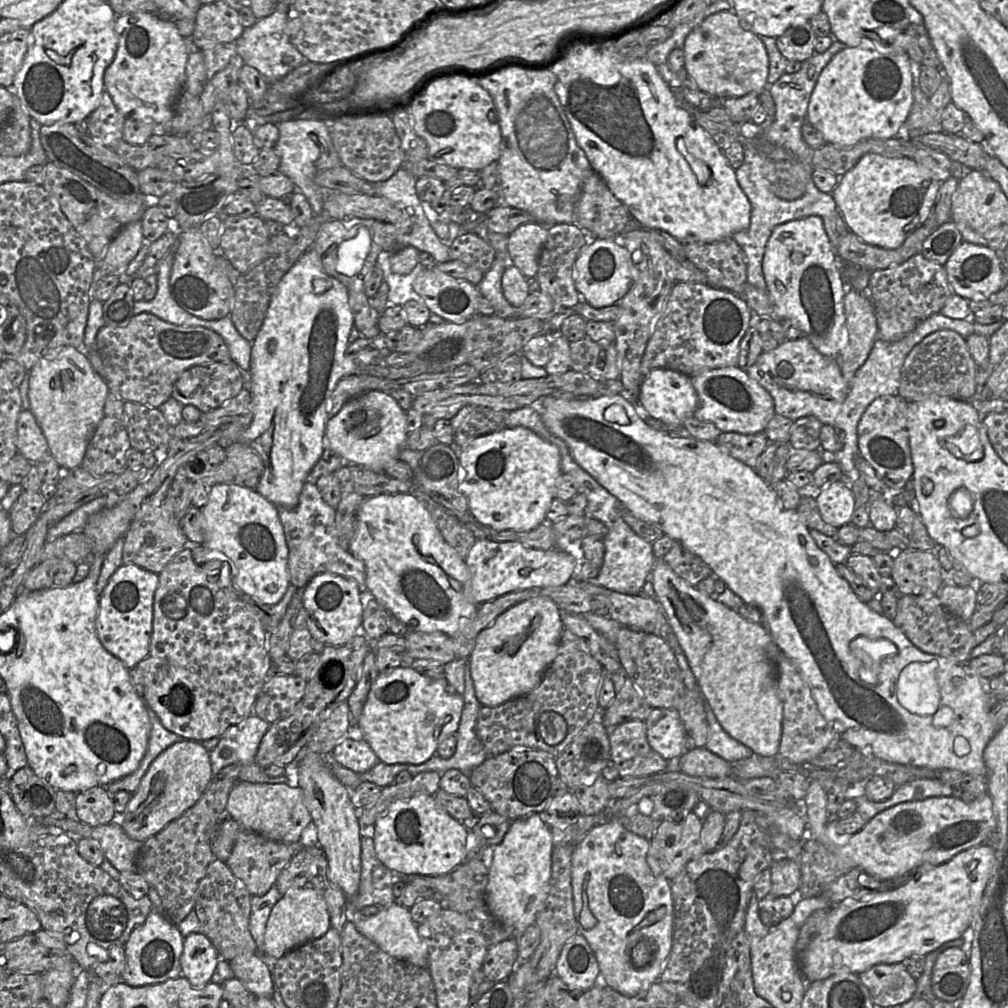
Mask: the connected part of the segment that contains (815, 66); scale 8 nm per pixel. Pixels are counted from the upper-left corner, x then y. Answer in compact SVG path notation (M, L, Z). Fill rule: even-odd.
M833 38L829 49L820 54L814 53L809 59L801 63L798 72L784 73L772 86L769 86L776 107L775 119L770 125L756 125L752 121L739 125L740 134L748 140L743 140L744 163L739 169L735 170L736 179L751 203L751 218L749 227L735 233L732 238L744 252L747 265L747 282L761 290L766 290L763 274L766 244L777 225L809 216L819 216L823 220L824 229L832 247L835 249L838 245L840 236L835 229L835 219L839 211L831 193L820 191L810 178L804 195L799 199L788 201L777 197L771 191L771 183L773 183L773 176L777 170L788 170L791 166L812 164L814 150L804 141L801 128L807 114L810 97L821 71L832 57L845 47L847 46ZM771 147L784 148L794 154L795 158L791 161L775 161L768 157L768 149Z

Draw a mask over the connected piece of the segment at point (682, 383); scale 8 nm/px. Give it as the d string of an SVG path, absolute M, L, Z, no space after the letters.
M666 368L652 369L642 379L638 402L648 417L658 420L668 427L682 427L685 420L693 417L698 407L698 397L691 376Z

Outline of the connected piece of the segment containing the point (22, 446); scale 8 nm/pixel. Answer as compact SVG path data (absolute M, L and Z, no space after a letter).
M30 409L22 410L17 421L17 451L35 464L49 452L47 439Z

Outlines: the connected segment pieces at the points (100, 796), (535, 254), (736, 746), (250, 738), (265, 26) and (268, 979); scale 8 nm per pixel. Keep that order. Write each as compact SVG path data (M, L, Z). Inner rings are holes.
M102 786L76 793L73 817L91 827L115 822L117 815L112 796Z
M537 222L520 225L509 235L508 253L525 277L536 276L547 237L548 226Z
M706 704L709 726L705 748L727 762L736 762L751 757L754 753L748 747L730 737L717 721L712 709Z
M251 714L237 725L230 726L219 739L218 744L209 752L212 775L219 773L224 767L230 764L238 764L241 769L239 772L239 781L262 784L282 784L285 783L291 787L299 786L298 780L289 780L287 777L269 777L263 769L255 763L255 756L259 744L264 734L267 732L270 724L255 714Z
M279 4L271 15L261 18L243 33L236 43L237 54L241 56L244 64L259 71L268 84L271 84L290 73L295 68L308 61L290 42L286 34L286 23L291 5Z
M245 953L228 961L234 977L255 996L272 997L274 981L267 965L255 953Z

